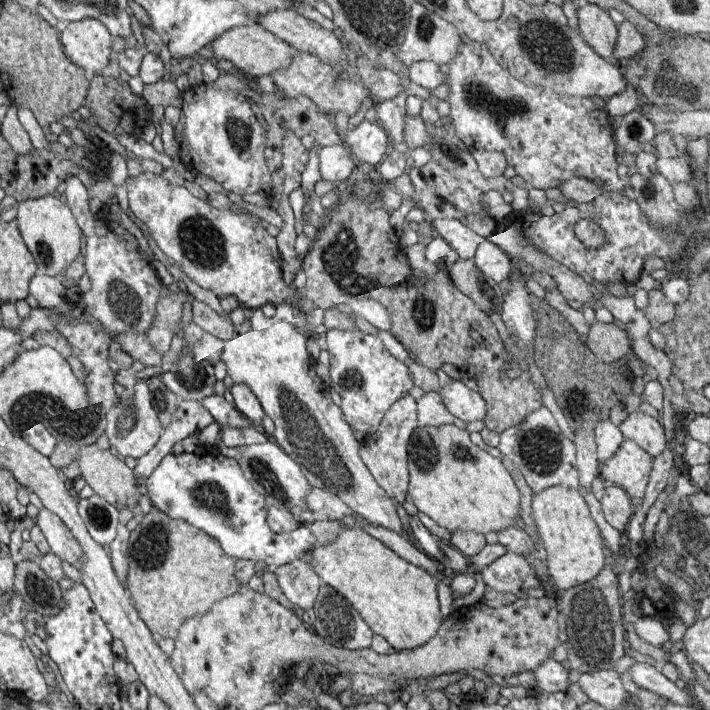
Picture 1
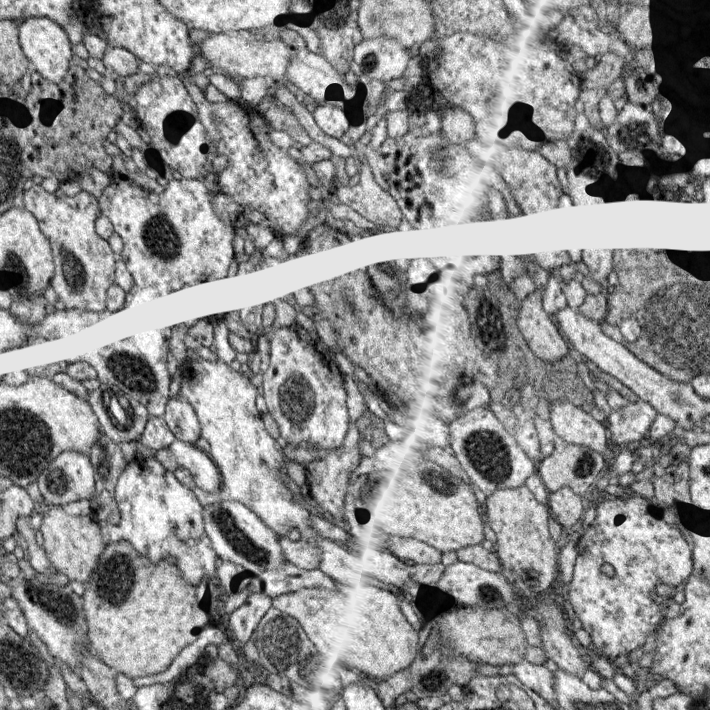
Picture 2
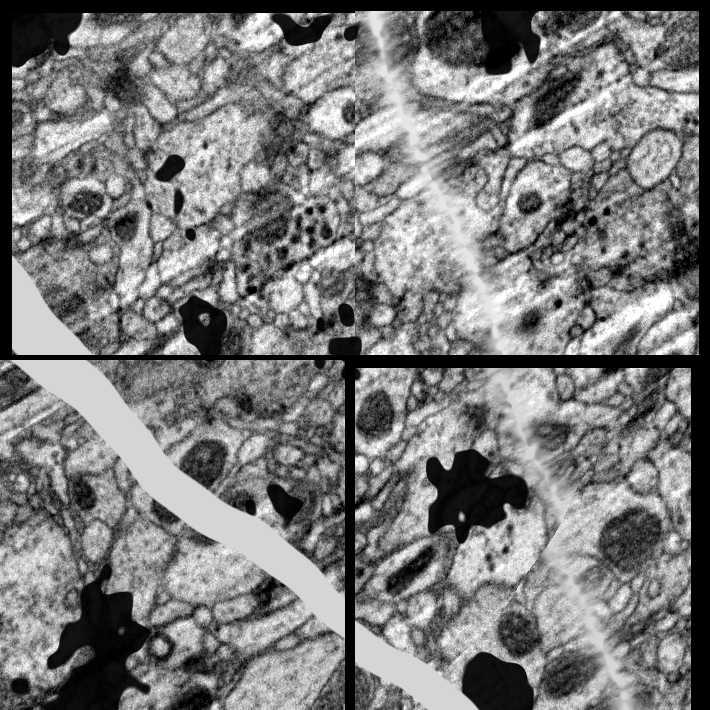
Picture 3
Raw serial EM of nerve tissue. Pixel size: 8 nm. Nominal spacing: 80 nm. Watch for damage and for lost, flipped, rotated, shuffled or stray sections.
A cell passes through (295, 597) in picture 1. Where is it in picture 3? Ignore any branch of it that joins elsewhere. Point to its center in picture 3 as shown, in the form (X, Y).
(396, 631)

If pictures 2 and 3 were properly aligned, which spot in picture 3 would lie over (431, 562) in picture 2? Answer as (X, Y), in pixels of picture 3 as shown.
(225, 616)

